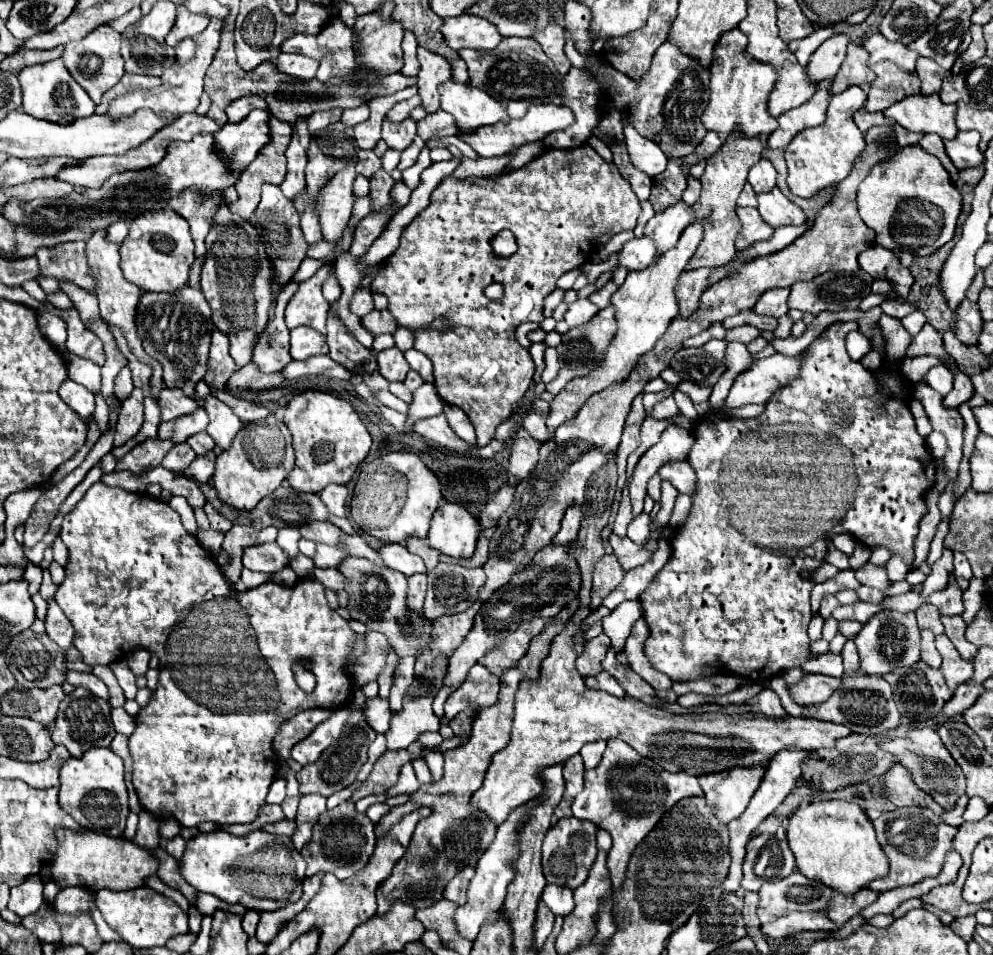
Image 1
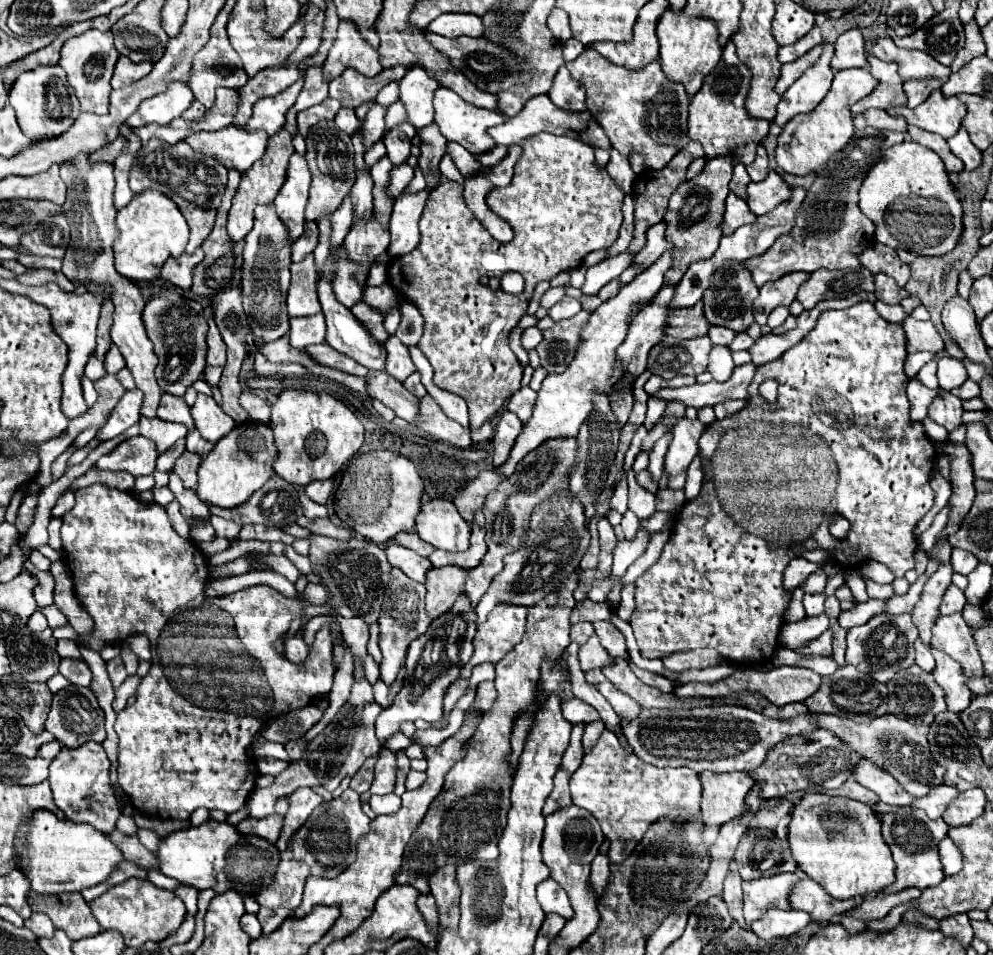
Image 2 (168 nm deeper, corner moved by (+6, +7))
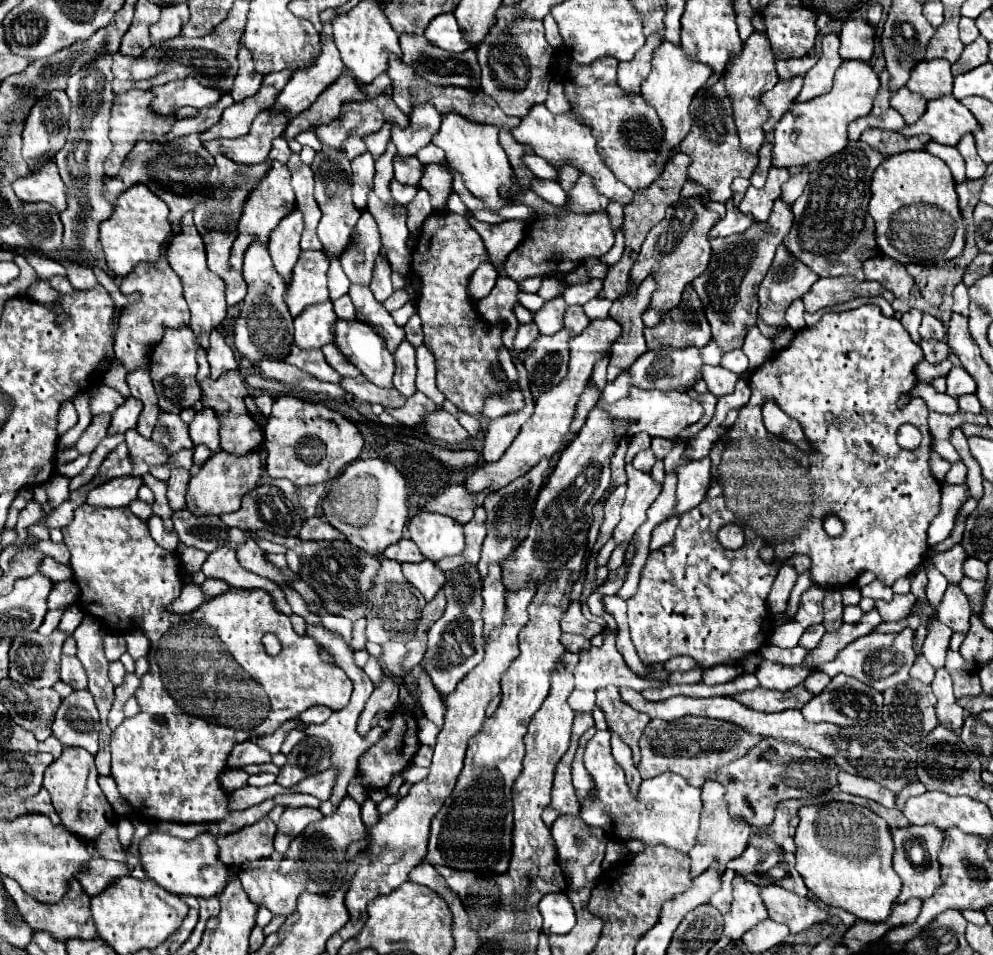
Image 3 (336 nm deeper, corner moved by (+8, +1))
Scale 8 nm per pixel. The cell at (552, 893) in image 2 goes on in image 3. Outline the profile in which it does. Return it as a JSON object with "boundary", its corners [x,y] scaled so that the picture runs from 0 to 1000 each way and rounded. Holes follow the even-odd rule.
{"boundary":[[[558,934],[558,936],[548,938],[546,945],[544,945],[544,955],[546,955],[546,961],[548,961],[546,976],[550,980],[570,978],[580,968],[578,949],[568,934]]]}

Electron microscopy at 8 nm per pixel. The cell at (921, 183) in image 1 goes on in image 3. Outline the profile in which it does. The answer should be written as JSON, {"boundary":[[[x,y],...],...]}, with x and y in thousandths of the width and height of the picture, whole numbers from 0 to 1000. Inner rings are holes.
{"boundary":[[[931,157],[892,165],[878,186],[876,224],[882,232],[886,262],[906,276],[951,276],[971,262],[971,232],[961,186],[951,168]]]}

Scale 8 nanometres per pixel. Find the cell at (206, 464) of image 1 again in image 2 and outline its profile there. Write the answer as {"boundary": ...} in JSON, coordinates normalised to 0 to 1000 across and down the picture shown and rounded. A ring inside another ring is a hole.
{"boundary":[[[189,471],[177,482],[175,494],[183,501],[187,511],[197,511],[197,507],[199,507],[199,496],[197,494],[199,494],[201,484],[203,484],[203,480],[195,473],[189,473]]]}

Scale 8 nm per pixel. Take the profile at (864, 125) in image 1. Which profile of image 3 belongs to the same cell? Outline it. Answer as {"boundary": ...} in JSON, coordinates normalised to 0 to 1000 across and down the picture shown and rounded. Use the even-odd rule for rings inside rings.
{"boundary":[[[872,136],[866,142],[878,157],[884,157],[888,163],[898,163],[902,159],[912,159],[912,157],[931,157],[931,153],[939,147],[935,142],[924,142],[924,145],[910,145],[906,138],[896,138],[896,136]]]}

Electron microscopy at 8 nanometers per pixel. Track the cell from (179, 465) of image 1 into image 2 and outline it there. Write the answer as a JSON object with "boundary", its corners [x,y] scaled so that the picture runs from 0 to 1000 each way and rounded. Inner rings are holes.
{"boundary":[[[183,459],[183,461],[179,461],[173,469],[169,469],[167,473],[163,473],[163,475],[159,477],[157,492],[161,492],[161,494],[171,494],[171,492],[175,490],[175,484],[183,477],[185,471],[187,471],[187,461]]]}

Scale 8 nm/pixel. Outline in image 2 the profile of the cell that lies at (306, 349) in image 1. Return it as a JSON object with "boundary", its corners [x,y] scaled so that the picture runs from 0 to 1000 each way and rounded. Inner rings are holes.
{"boundary":[[[324,329],[312,331],[312,333],[292,333],[292,360],[300,366],[312,362],[312,360],[324,360],[326,358],[326,335]]]}

